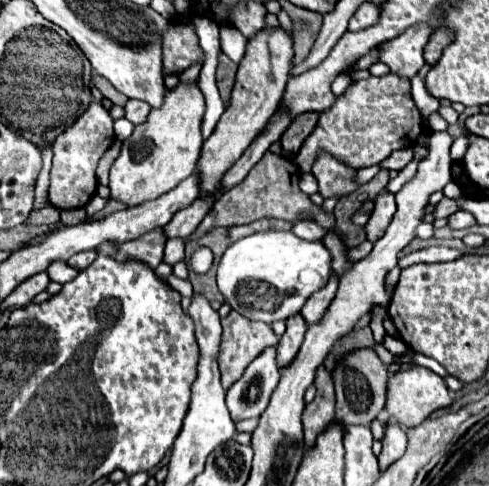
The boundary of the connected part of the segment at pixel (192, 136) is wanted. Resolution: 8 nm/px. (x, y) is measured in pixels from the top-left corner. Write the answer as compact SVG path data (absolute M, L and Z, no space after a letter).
M179 84L175 90L169 90L163 106L151 110L147 122L135 126L135 132L123 142L123 150L109 174L111 198L127 206L137 206L159 198L189 178L195 172L203 144L203 112L205 100L197 84Z

